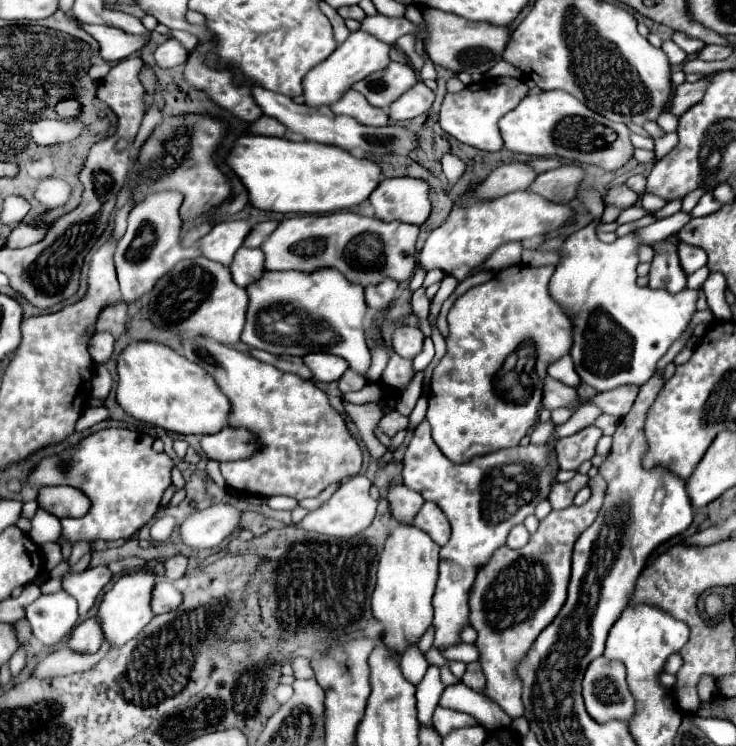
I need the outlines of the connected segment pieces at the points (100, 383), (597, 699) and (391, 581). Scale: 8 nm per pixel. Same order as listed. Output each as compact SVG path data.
M98 365L92 379L92 397L105 400L112 388L113 379L104 365Z
M605 655L591 661L583 677L583 699L587 713L599 723L629 719L635 703L625 681L625 665L609 661Z
M395 525L389 533L377 571L377 585L373 591L373 615L383 625L383 643L395 653L403 653L409 643L417 643L425 629L431 625L431 597L435 593L435 581L439 577L439 545L415 525Z

